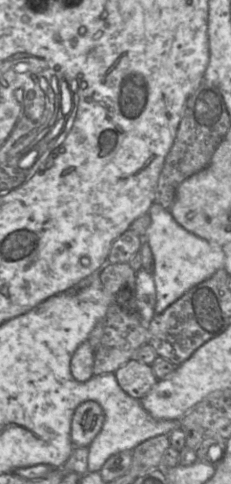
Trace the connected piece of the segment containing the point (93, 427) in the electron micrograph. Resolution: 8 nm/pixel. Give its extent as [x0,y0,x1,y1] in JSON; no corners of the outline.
[70,401,104,447]

